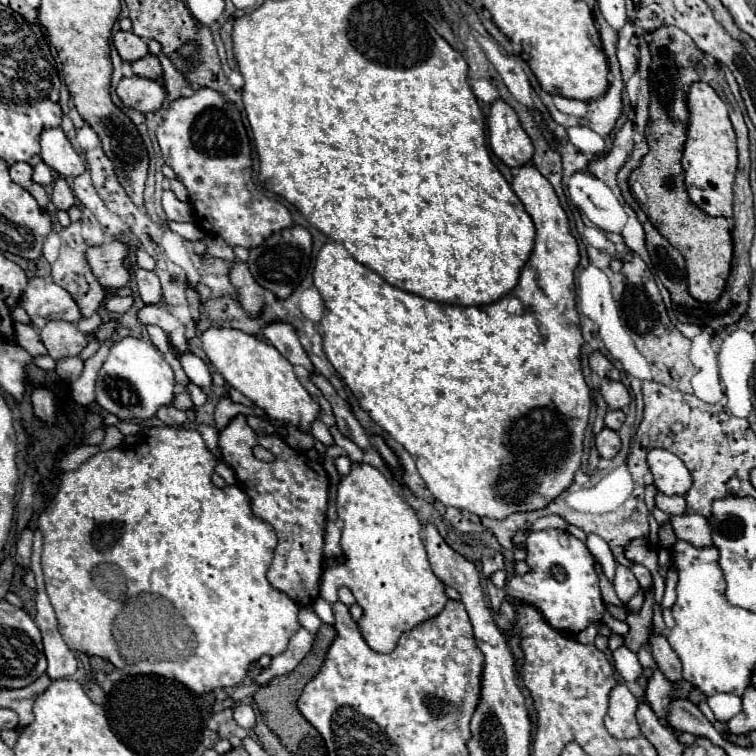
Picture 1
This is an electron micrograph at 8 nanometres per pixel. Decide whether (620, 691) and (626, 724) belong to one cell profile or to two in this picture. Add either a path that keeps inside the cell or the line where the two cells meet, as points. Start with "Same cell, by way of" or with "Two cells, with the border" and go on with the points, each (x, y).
Same cell, by way of (618, 709)

